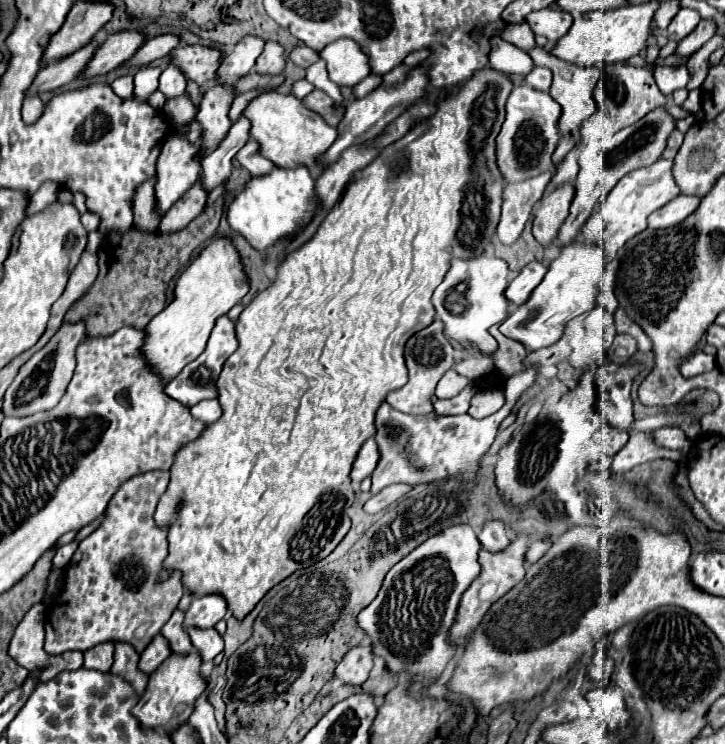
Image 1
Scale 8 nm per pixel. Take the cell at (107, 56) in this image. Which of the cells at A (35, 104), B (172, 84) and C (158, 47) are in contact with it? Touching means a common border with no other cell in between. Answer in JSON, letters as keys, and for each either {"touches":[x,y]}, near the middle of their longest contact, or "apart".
{"A":"apart","B":"apart","C":{"touches":[135,53]}}

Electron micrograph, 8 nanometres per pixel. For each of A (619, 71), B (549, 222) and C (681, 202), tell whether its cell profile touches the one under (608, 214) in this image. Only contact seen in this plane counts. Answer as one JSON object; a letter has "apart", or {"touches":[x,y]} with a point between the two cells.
{"A":"apart","B":"apart","C":{"touches":[659,208]}}

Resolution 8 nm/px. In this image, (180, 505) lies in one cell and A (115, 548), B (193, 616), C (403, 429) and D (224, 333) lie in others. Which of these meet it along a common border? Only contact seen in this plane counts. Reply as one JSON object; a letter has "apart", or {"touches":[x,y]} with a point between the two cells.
{"A":{"touches":[166,540]},"B":{"touches":[215,594]},"C":{"touches":[375,417]},"D":{"touches":[227,359]}}

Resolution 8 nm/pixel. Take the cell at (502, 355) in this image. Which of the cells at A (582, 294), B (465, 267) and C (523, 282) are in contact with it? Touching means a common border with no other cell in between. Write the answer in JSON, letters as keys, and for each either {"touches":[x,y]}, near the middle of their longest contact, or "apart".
{"A":{"touches":[512,339]},"B":{"touches":[494,337]},"C":"apart"}

